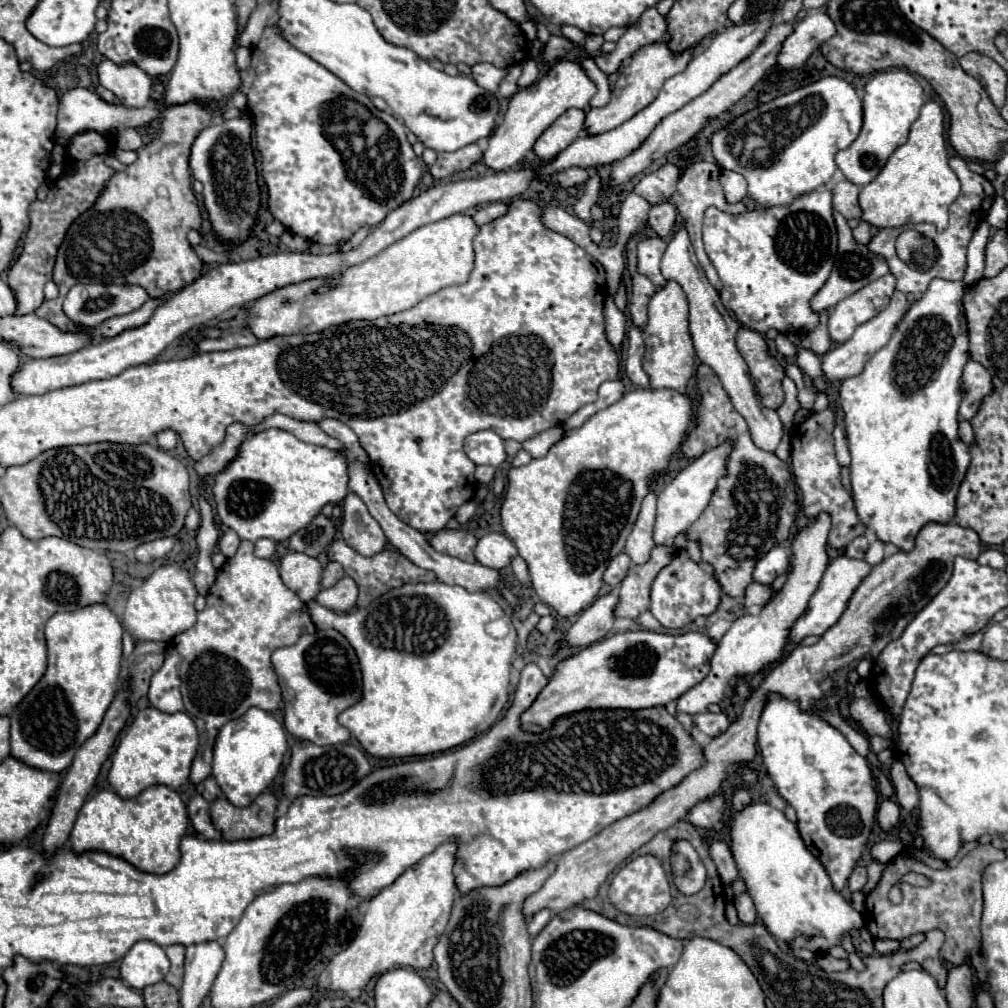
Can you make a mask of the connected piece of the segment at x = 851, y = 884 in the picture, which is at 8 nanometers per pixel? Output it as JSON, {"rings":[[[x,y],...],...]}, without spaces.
{"rings":[[[862,864],[856,866],[856,870],[854,870],[854,872],[850,874],[850,878],[848,878],[848,888],[850,888],[850,892],[862,892],[866,880],[868,880],[866,868],[864,868]]]}

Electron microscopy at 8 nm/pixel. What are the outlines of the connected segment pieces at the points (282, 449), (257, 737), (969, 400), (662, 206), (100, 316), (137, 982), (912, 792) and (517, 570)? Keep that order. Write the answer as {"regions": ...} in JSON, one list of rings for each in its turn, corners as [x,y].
{"regions":[[[[264,430],[240,446],[238,458],[214,478],[214,500],[220,520],[230,526],[240,540],[256,542],[260,538],[288,540],[294,532],[306,528],[326,504],[338,504],[348,496],[348,460],[342,452],[326,446],[312,446],[284,430]]],[[[252,708],[242,718],[228,722],[220,730],[214,744],[212,776],[234,806],[250,806],[252,800],[276,778],[286,748],[288,742],[282,724],[272,714]]],[[[970,360],[964,368],[964,388],[968,390],[968,394],[960,406],[960,418],[970,422],[976,416],[980,402],[994,390],[990,372],[980,362]]],[[[660,202],[650,206],[650,216],[648,216],[648,226],[654,230],[658,236],[668,236],[674,228],[676,222],[676,206],[670,202]]],[[[76,284],[64,298],[64,314],[78,326],[98,326],[112,316],[122,316],[138,310],[148,300],[148,294],[140,286],[102,286],[102,284]]],[[[136,942],[120,964],[120,976],[128,986],[142,990],[164,980],[168,968],[170,962],[164,948],[154,942]]],[[[900,760],[894,762],[894,766],[890,768],[890,776],[892,776],[892,784],[896,790],[896,802],[904,808],[904,810],[912,810],[918,806],[918,786],[912,782],[912,778],[908,776],[904,764]]],[[[516,556],[516,558],[512,560],[512,572],[514,572],[514,576],[516,576],[522,584],[528,582],[528,564],[526,564],[526,560],[524,560],[522,556]]]]}

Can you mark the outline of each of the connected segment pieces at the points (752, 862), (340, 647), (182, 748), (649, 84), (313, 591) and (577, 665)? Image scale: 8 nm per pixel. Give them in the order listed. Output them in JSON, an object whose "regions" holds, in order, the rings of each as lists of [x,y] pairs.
{"regions":[[[[752,802],[734,814],[730,838],[734,860],[756,904],[756,912],[776,940],[790,948],[808,948],[824,954],[832,946],[840,946],[848,932],[864,928],[862,914],[832,888],[824,866],[808,852],[796,824],[788,822],[784,812],[764,802]]],[[[336,630],[302,634],[296,644],[276,648],[270,658],[284,700],[284,726],[302,740],[318,746],[334,746],[350,740],[348,728],[338,724],[338,716],[362,698],[362,672],[348,640]]],[[[144,708],[134,722],[122,732],[116,752],[112,754],[112,768],[108,774],[110,786],[120,798],[134,798],[152,784],[180,788],[190,774],[190,764],[196,756],[198,732],[192,718],[184,712],[164,714],[156,708]]],[[[662,40],[662,42],[652,42],[644,48],[640,48],[630,60],[628,64],[622,68],[620,76],[618,76],[618,82],[612,90],[612,98],[610,102],[604,106],[604,108],[592,108],[588,114],[586,114],[586,122],[584,122],[584,128],[588,134],[600,134],[600,132],[608,132],[620,124],[624,124],[626,120],[630,120],[634,114],[638,114],[638,110],[644,110],[648,104],[654,102],[654,98],[658,96],[662,84],[672,78],[674,74],[682,72],[688,62],[694,58],[694,52],[696,48],[686,48],[684,52],[676,54],[668,48],[668,42]]],[[[288,552],[280,560],[280,576],[302,602],[310,602],[320,592],[322,564],[312,556]]],[[[622,632],[612,634],[558,664],[548,686],[536,702],[522,714],[524,730],[544,730],[564,714],[598,708],[652,708],[666,706],[680,698],[710,672],[710,658],[716,642],[704,632],[658,634],[658,632]]]]}

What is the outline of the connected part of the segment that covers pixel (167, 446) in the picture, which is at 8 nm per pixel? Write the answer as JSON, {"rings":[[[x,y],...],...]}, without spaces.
{"rings":[[[162,430],[156,434],[156,442],[162,450],[174,450],[176,440],[178,440],[178,434],[174,430]]]}

